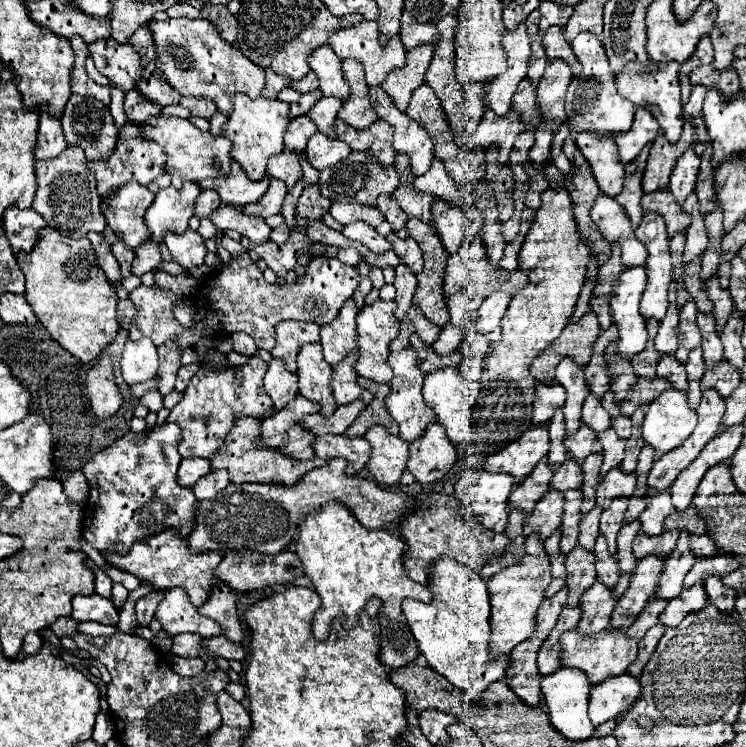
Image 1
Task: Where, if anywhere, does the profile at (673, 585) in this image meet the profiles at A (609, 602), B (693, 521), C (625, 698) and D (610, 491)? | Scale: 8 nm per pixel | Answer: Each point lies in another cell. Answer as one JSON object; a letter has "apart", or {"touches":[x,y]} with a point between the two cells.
{"A":"apart","B":{"touches":[686,531]},"C":"apart","D":"apart"}

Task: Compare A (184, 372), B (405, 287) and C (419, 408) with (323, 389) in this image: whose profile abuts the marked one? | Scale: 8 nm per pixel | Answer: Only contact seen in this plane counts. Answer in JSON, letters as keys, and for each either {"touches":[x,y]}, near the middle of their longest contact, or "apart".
{"A":"apart","B":"apart","C":"apart"}

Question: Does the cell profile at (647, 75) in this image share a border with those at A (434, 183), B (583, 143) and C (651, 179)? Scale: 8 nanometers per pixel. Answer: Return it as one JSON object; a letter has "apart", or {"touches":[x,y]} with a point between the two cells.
{"A":"apart","B":"apart","C":{"touches":[678,138]}}

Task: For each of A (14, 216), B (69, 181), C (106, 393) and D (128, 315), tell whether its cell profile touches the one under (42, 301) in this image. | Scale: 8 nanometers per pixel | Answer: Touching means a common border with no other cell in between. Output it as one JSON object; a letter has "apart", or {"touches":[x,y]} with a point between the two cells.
{"A":{"touches":[35,243]},"B":{"touches":[66,234]},"C":{"touches":[97,357]},"D":{"touches":[118,316]}}

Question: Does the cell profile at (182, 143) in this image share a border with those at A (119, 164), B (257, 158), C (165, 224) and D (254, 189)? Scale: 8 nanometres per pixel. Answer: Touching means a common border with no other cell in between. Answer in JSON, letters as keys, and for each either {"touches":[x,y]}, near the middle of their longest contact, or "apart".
{"A":{"touches":[156,143]},"B":{"touches":[231,145]},"C":{"touches":[183,183]},"D":{"touches":[220,176]}}

